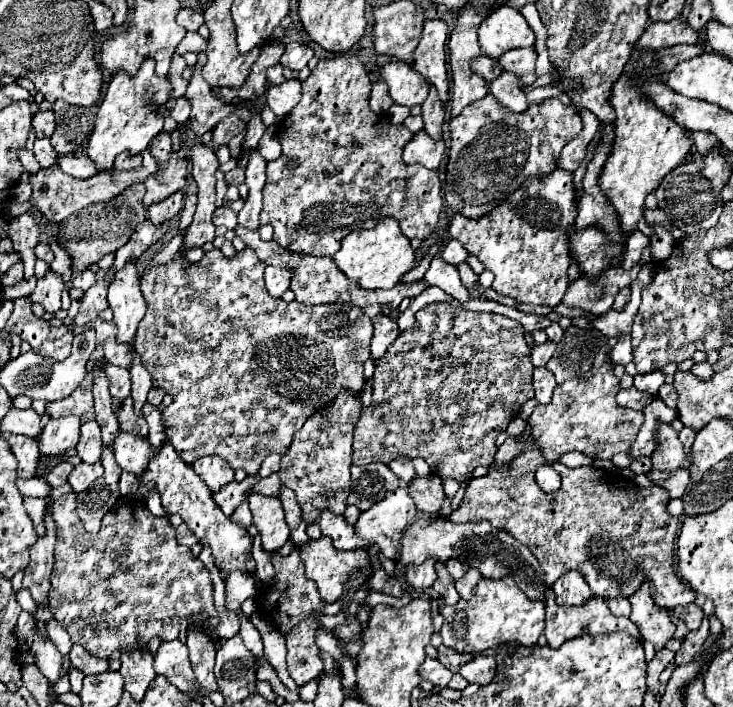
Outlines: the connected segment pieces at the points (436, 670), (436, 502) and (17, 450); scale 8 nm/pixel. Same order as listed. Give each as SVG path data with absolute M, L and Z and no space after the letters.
M425 658L425 662L419 666L419 674L421 674L421 678L431 680L439 688L447 688L449 680L453 676L451 670L447 670L439 660L433 660L433 658Z
M431 474L427 478L415 478L409 484L409 496L413 498L419 512L435 514L441 510L441 504L445 500L443 482L435 474Z
M3 432L3 438L11 444L11 450L19 460L19 478L33 478L37 470L37 462L41 458L37 440L19 436L19 434L11 434L11 432Z

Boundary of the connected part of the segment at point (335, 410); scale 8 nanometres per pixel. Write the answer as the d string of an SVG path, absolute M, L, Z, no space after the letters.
M341 390L335 396L331 406L315 412L303 428L295 434L289 452L281 458L279 478L285 486L289 486L297 502L303 510L303 520L307 524L315 524L323 510L331 510L333 514L343 514L347 508L347 494L351 490L351 444L353 430L357 420L361 418L363 402L359 394L351 394L351 390Z

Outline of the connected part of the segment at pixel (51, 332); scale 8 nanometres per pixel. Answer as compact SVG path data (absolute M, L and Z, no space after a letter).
M17 298L5 330L19 332L23 340L31 342L31 348L37 354L49 356L55 360L65 360L71 354L73 332L65 324L51 326L47 320L37 318L31 306L33 304L29 298Z

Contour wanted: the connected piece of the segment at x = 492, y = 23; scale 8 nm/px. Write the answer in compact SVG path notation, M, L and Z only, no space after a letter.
M499 6L479 28L479 46L485 56L501 58L507 50L533 46L535 34L511 6Z

